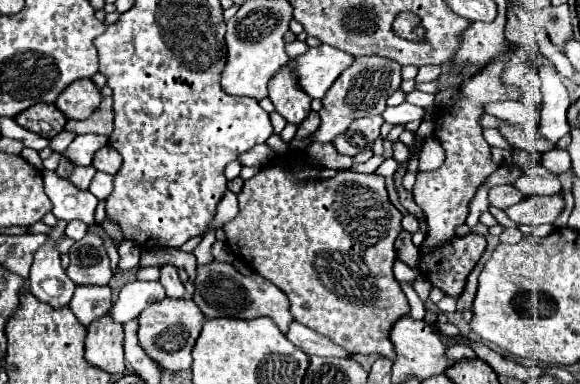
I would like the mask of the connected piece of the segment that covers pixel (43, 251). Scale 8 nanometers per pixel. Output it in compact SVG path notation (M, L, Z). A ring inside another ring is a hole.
M58 220L56 226L48 230L48 242L40 246L34 254L34 262L30 268L30 290L36 294L38 300L48 302L54 308L66 306L74 294L76 284L66 276L64 268L60 266L60 252L56 250L56 244L66 236L64 220ZM46 290L62 290L62 296L52 298Z

